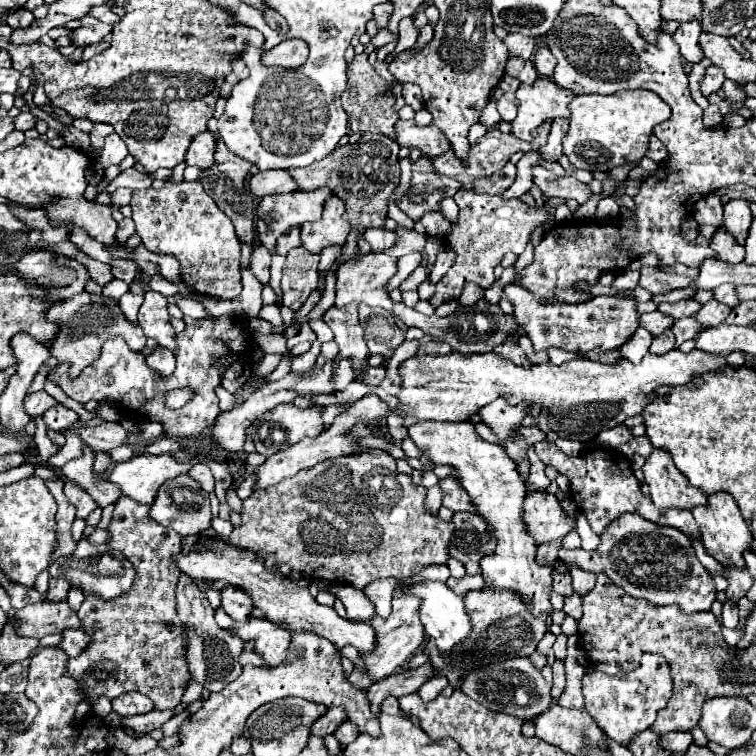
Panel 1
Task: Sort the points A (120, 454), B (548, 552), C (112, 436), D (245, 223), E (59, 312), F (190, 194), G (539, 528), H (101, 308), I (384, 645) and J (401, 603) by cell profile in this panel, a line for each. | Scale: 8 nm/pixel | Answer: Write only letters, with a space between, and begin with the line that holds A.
A
B
C
D
E H
F
G
I J

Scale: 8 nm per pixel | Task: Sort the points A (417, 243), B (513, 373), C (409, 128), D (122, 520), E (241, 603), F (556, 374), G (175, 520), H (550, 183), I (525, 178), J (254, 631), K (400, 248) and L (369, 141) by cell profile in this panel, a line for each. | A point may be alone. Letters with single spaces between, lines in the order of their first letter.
A K
B F
C
D
E
G
H
I
J
L

